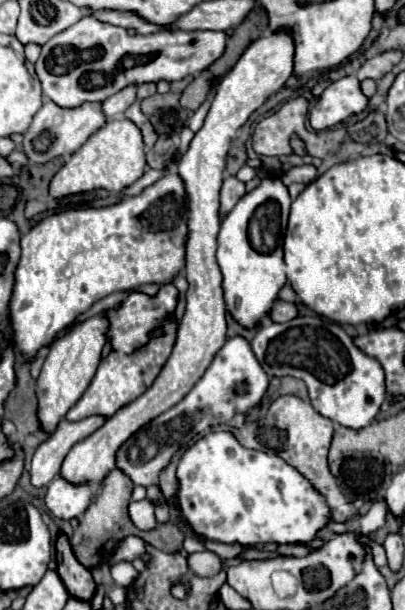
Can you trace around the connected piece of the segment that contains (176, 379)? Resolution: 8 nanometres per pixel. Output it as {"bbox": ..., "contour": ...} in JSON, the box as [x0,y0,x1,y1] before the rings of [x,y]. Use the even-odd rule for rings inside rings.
{"bbox":[59,32,293,484],"contour":[[[275,32],[267,38],[255,40],[239,58],[239,62],[227,72],[215,90],[211,110],[205,118],[203,128],[195,134],[189,150],[179,158],[177,172],[185,182],[189,194],[189,240],[187,240],[187,268],[185,276],[189,290],[185,294],[185,314],[179,320],[177,340],[173,352],[159,372],[153,386],[131,404],[117,410],[97,428],[91,436],[77,442],[63,460],[59,476],[71,484],[101,484],[103,478],[115,468],[115,454],[139,428],[149,424],[153,418],[175,406],[189,390],[197,384],[203,372],[213,362],[219,348],[225,344],[227,322],[225,322],[225,298],[223,298],[223,276],[217,268],[215,250],[219,234],[219,190],[225,172],[225,158],[235,132],[249,120],[249,116],[275,94],[287,78],[293,74],[293,40],[287,32]]]}

